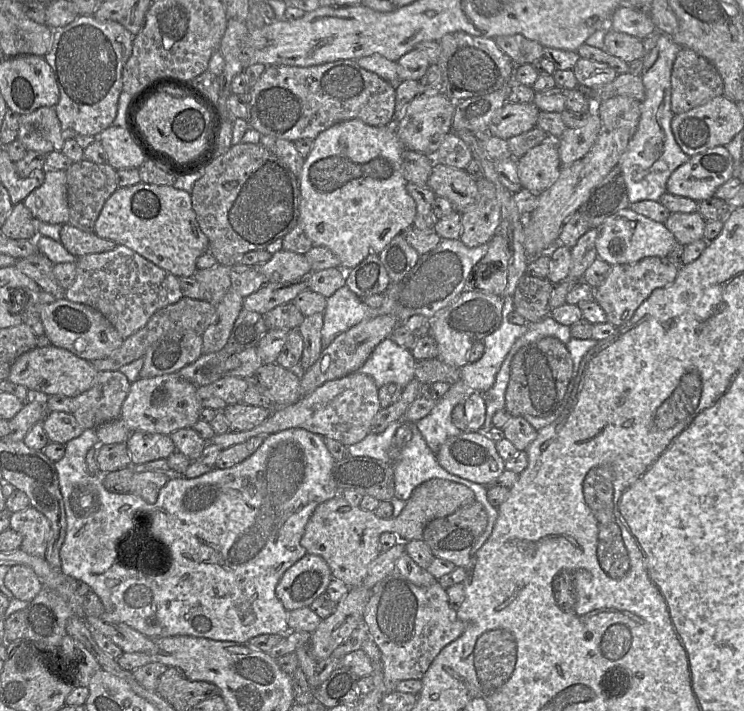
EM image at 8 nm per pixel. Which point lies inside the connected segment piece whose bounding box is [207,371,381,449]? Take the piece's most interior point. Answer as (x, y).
(343, 409)

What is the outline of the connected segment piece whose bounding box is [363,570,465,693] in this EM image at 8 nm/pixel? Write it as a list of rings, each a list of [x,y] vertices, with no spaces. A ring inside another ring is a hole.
[[[396,570],[372,589],[372,596],[364,611],[363,624],[381,652],[380,666],[387,693],[394,691],[400,681],[421,680],[439,652],[465,630],[465,623],[458,619],[456,610],[449,604],[446,590],[438,582],[420,587]]]

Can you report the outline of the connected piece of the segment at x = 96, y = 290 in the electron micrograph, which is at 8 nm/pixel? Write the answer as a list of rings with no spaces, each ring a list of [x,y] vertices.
[[[116,245],[108,252],[78,257],[76,264],[75,280],[64,297],[99,311],[123,340],[143,328],[156,311],[176,303],[183,296],[177,276],[123,245]]]

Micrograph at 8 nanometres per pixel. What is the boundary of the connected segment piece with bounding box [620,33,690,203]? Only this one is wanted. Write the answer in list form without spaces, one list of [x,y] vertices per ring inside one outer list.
[[[659,33],[657,46],[656,62],[641,76],[645,87],[645,98],[640,103],[637,130],[620,161],[630,203],[644,200],[659,201],[667,192],[666,183],[670,175],[690,158],[676,142],[671,129],[674,117],[671,109],[671,70],[681,46],[674,42],[671,35],[665,33]]]

